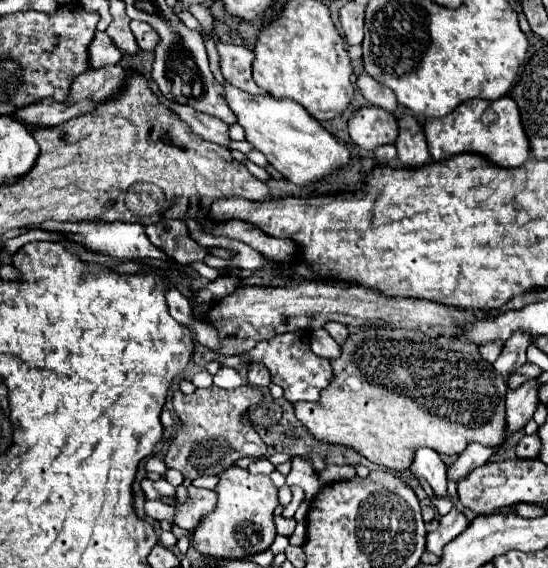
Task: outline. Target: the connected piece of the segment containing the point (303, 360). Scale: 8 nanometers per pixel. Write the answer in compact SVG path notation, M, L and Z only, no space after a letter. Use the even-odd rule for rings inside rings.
M289 332L289 334L281 334L275 336L271 340L259 342L253 350L241 354L241 358L247 364L253 362L261 362L269 372L271 372L271 380L273 384L281 386L285 392L285 400L295 404L295 402L317 402L317 398L321 396L321 390L327 388L333 382L333 368L331 368L331 360L321 358L317 354L311 352L309 346L309 332Z

